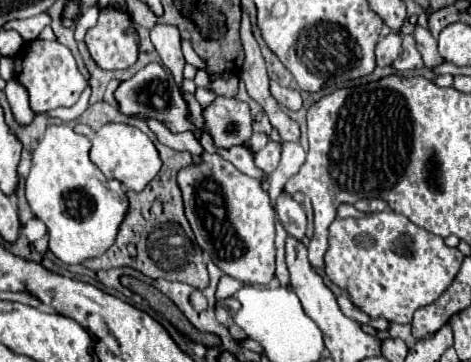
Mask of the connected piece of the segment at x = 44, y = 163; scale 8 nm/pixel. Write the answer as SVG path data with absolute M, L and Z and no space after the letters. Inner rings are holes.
M49 125L43 139L31 153L31 173L25 179L25 197L35 217L39 217L49 229L49 251L67 265L79 265L85 259L101 257L115 241L117 229L127 211L127 195L121 183L107 179L99 167L89 159L89 139L73 131L71 125Z

